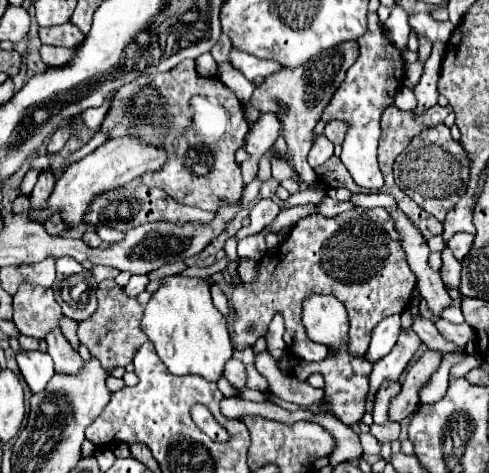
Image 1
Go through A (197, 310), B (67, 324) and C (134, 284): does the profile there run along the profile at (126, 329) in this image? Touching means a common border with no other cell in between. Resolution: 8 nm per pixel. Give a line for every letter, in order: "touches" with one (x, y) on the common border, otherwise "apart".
A: touches (140, 327)
B: touches (77, 334)
C: touches (127, 294)

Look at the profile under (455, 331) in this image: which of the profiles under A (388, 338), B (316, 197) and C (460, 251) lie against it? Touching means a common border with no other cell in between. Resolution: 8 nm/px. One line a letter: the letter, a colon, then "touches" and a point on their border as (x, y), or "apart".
A: apart
B: apart
C: apart

